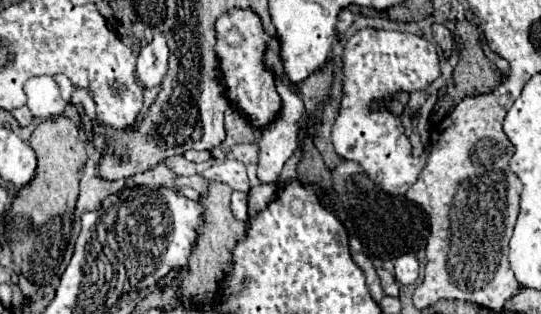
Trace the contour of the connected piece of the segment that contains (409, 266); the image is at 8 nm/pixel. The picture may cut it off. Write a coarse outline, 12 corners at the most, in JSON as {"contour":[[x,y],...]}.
{"contour":[[417,254],[395,260],[395,278],[413,284],[419,276]]}

